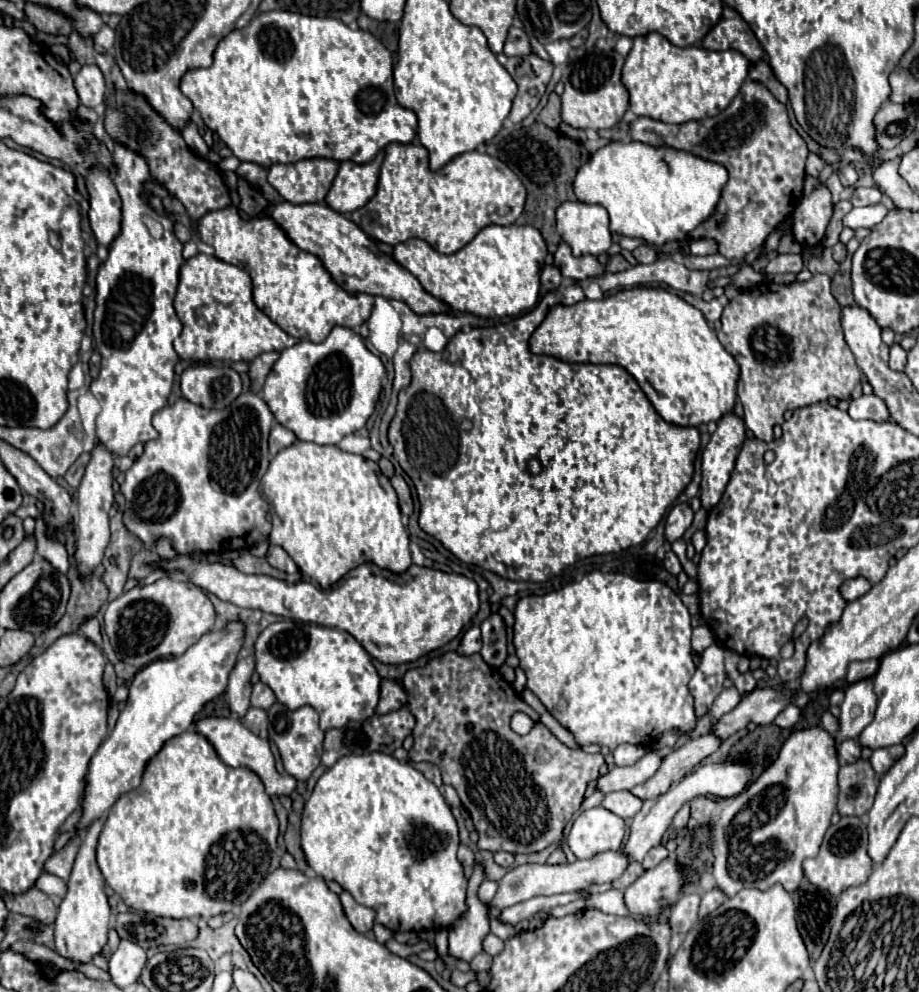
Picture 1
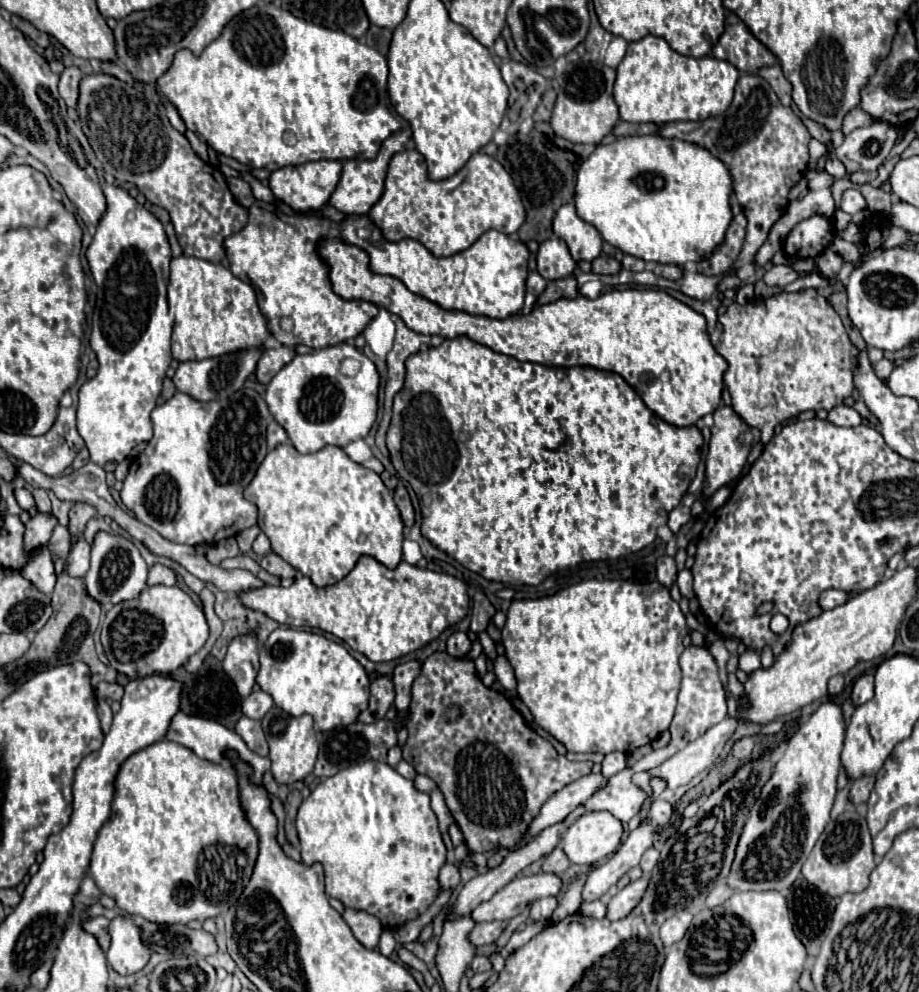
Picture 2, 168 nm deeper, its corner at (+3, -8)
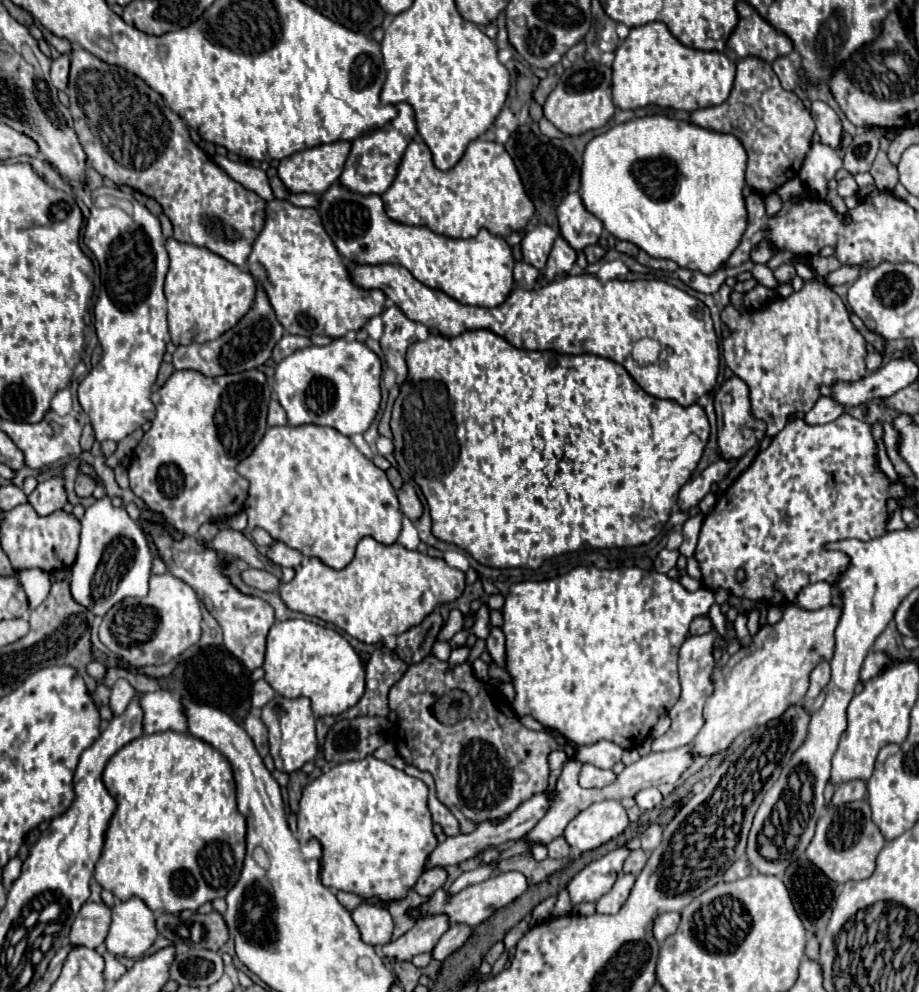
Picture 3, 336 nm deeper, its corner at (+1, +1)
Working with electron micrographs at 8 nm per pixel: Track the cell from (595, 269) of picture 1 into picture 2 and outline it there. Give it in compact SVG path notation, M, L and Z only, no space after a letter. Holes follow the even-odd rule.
M546 239L544 243L540 243L540 249L536 253L536 271L548 279L562 279L568 277L570 273L574 273L576 269L576 261L570 257L566 243L562 239Z

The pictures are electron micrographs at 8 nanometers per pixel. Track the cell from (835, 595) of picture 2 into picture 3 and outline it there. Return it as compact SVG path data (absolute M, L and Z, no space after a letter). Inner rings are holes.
M828 582L808 584L796 598L796 604L804 610L818 610L832 602L832 586Z

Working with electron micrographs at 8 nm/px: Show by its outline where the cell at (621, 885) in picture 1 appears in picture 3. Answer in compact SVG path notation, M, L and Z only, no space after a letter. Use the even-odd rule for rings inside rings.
M634 850L634 852L630 852L630 856L624 862L624 872L640 874L640 868L644 868L646 862L648 862L648 854L644 850Z

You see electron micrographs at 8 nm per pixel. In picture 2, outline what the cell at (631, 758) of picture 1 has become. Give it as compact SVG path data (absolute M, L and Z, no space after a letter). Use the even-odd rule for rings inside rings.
M608 753L602 761L602 775L612 777L620 773L626 767L626 755L624 753Z

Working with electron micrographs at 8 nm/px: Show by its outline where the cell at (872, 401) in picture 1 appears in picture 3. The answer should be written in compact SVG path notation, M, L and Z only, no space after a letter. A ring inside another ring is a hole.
M822 396L814 408L804 416L804 420L808 424L828 424L832 420L836 420L838 416L842 416L846 412L846 406L842 406L840 402L836 402L834 398Z

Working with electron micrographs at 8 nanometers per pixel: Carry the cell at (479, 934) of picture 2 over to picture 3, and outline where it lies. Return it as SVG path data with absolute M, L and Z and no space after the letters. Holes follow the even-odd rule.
M452 924L450 930L440 938L440 942L436 944L436 948L432 950L432 956L436 960L448 958L452 952L456 952L458 948L462 948L468 942L468 938L472 936L472 932L474 932L474 928L468 926L468 924Z

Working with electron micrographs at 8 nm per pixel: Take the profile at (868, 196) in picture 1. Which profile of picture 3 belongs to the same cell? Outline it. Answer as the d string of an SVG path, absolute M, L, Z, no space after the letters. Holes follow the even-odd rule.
M846 176L846 178L842 178L842 180L838 182L838 194L840 194L842 198L854 196L856 192L858 192L858 184L856 184L854 176Z

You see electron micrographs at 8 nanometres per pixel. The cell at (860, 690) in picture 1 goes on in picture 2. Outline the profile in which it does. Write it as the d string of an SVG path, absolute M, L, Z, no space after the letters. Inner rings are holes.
M866 673L854 683L854 687L852 687L852 701L856 705L862 705L862 703L870 701L872 697L874 697L874 675Z

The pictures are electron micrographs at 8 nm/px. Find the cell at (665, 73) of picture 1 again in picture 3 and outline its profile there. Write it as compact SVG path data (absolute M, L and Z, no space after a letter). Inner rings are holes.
M662 22L632 28L626 42L616 48L612 62L614 104L622 110L636 110L650 104L694 112L728 100L734 84L736 62L724 52L704 52L680 44Z

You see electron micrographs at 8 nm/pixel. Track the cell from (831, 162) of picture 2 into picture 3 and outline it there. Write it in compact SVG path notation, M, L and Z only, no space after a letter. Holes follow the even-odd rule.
M812 102L812 118L816 122L816 132L820 134L820 142L840 150L842 142L842 122L838 114L824 102Z

